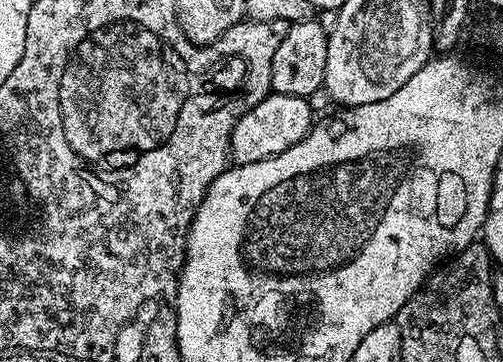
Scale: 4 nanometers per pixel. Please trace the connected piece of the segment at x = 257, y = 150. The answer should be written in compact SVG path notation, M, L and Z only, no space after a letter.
M275 92L268 93L258 104L254 104L232 125L228 136L228 153L238 166L254 164L275 154L281 154L305 137L314 125L309 99L295 98Z

